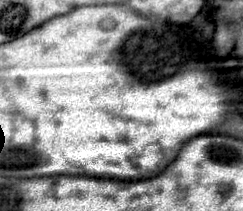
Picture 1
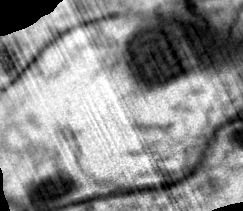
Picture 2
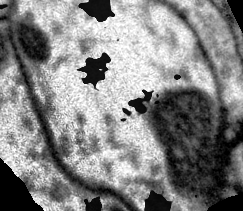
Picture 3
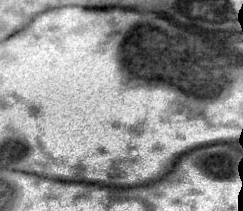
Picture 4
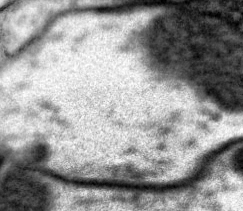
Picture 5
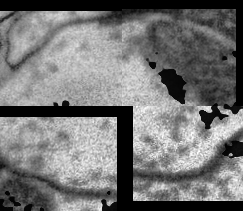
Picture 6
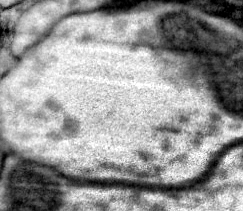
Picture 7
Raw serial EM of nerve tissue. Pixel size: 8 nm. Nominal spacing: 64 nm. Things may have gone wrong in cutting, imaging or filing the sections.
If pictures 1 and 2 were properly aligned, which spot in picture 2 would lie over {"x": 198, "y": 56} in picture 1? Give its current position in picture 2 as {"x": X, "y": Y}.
{"x": 197, "y": 50}

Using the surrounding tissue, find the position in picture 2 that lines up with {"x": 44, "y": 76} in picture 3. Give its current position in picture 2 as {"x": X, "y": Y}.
{"x": 91, "y": 181}

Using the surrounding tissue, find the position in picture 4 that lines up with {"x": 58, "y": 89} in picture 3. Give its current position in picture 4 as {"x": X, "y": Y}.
{"x": 60, "y": 152}

